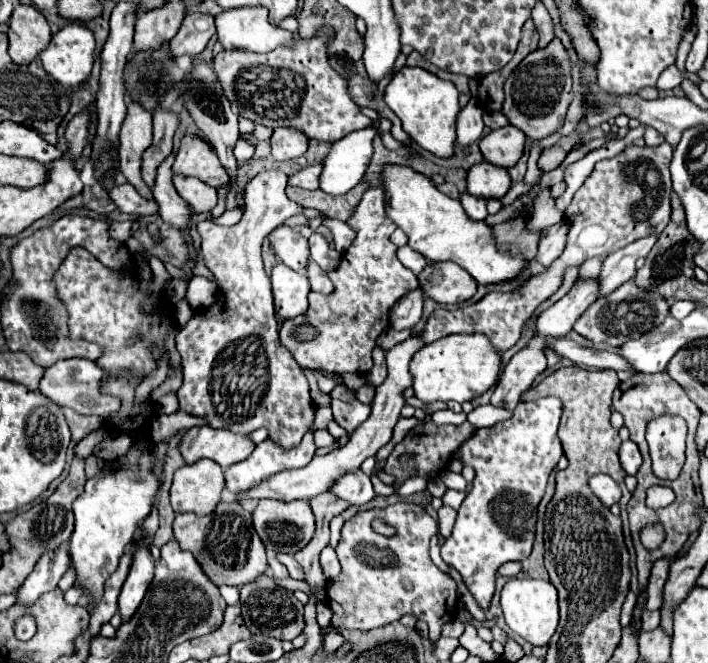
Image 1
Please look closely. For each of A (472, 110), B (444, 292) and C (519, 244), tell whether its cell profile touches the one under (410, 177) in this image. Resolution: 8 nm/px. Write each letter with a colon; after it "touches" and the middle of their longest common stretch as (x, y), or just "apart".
A: apart
B: touches (460, 266)
C: touches (506, 249)

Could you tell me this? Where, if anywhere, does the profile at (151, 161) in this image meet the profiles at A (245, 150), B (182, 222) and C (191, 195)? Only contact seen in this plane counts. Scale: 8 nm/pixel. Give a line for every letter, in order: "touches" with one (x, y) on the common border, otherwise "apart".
A: apart
B: touches (157, 168)
C: apart

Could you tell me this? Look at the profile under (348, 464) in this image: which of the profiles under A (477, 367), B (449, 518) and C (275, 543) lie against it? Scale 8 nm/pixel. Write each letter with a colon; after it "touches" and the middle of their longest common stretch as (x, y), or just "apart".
A: touches (409, 364)
B: apart
C: touches (283, 500)

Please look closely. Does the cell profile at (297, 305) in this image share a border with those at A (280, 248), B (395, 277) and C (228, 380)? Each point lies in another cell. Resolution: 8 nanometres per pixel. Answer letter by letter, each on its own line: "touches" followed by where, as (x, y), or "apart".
A: touches (292, 268)
B: touches (303, 312)
C: touches (273, 297)

